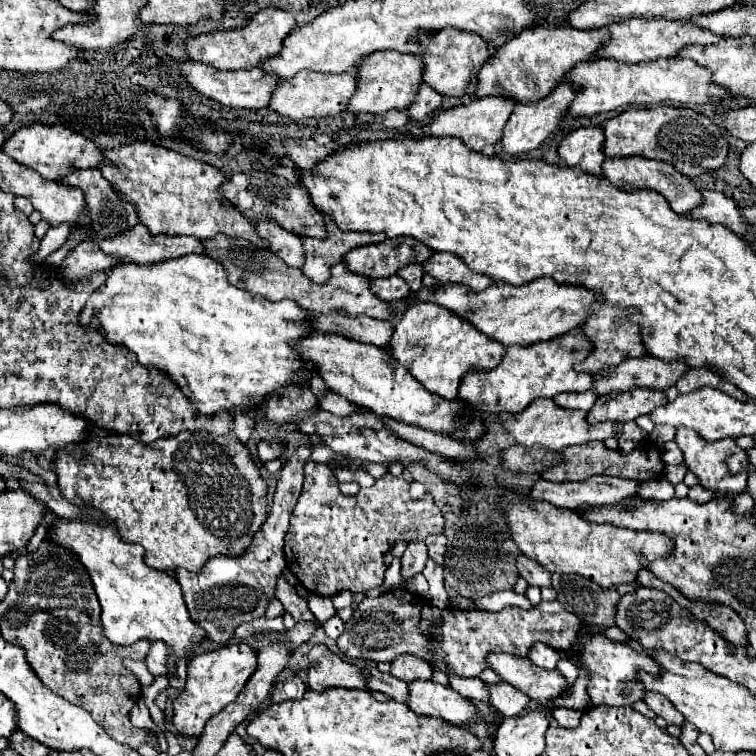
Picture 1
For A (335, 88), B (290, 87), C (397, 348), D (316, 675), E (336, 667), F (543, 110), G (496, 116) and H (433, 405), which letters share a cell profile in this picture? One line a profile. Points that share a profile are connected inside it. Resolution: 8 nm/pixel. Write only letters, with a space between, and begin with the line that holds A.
A B
C
D E
F
G
H

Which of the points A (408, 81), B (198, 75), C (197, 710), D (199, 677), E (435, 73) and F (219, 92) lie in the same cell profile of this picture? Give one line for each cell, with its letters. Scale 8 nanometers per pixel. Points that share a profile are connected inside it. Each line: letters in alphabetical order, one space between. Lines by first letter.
A
B F
C D
E

